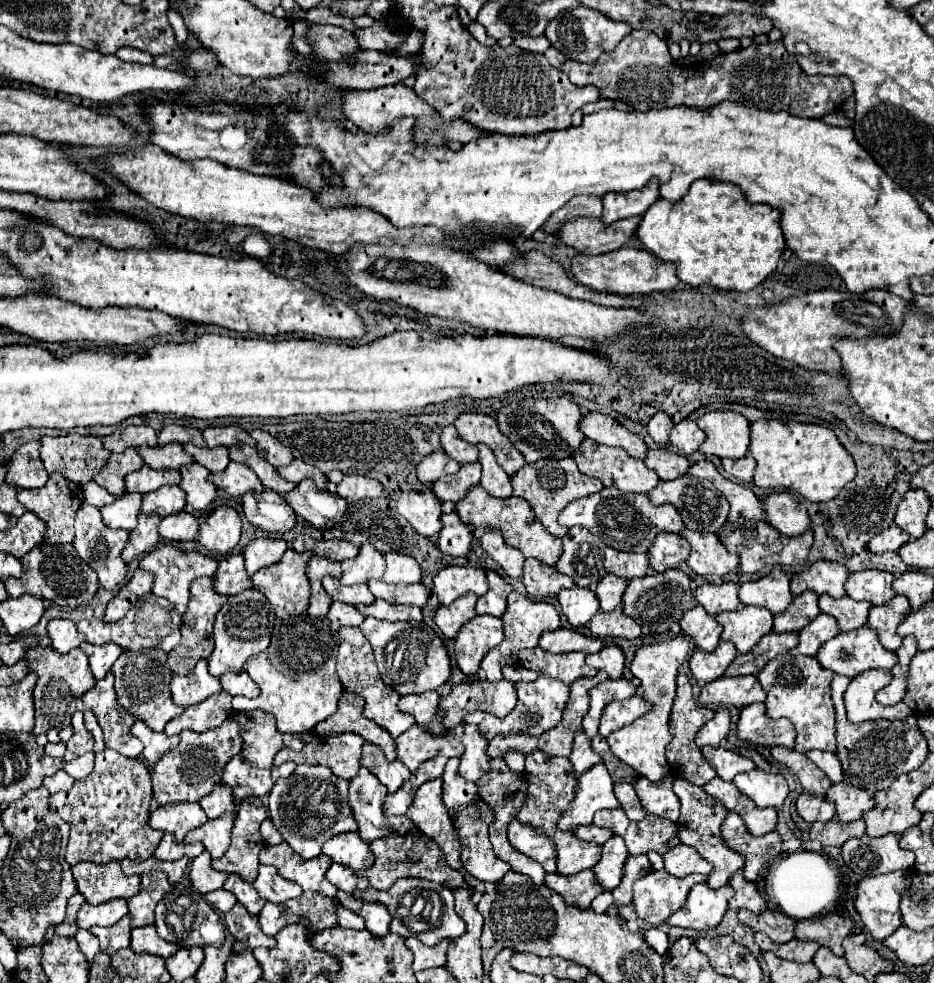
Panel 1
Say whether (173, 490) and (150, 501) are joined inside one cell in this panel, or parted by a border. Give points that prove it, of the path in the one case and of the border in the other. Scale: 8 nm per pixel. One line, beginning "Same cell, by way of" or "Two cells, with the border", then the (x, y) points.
Same cell, by way of (161, 500)

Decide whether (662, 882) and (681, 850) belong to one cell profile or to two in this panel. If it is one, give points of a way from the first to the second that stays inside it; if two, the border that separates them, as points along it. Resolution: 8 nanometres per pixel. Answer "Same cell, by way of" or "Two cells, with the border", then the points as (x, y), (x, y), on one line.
Two cells, with the border (664, 868), (668, 873), (670, 873), (670, 875), (674, 875), (674, 877), (687, 877), (688, 875), (694, 873), (701, 873), (707, 876)

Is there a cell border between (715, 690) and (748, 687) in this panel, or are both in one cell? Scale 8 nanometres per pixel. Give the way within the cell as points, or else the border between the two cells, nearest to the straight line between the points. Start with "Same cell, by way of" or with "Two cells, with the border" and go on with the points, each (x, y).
Same cell, by way of (732, 683)

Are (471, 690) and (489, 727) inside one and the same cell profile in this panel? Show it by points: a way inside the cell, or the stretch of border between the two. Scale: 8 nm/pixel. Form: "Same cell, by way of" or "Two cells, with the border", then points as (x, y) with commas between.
Two cells, with the border (464, 723), (464, 717), (474, 711), (491, 713), (501, 718), (506, 717), (508, 713), (512, 712), (517, 703), (515, 684)

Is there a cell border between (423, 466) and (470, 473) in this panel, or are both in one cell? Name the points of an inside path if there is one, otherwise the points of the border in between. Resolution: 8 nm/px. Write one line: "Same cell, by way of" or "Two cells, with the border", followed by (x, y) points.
Two cells, with the border (430, 485), (434, 483), (434, 481), (437, 481), (440, 477), (445, 477), (446, 475), (453, 475), (454, 473), (457, 473), (460, 470), (461, 466)

